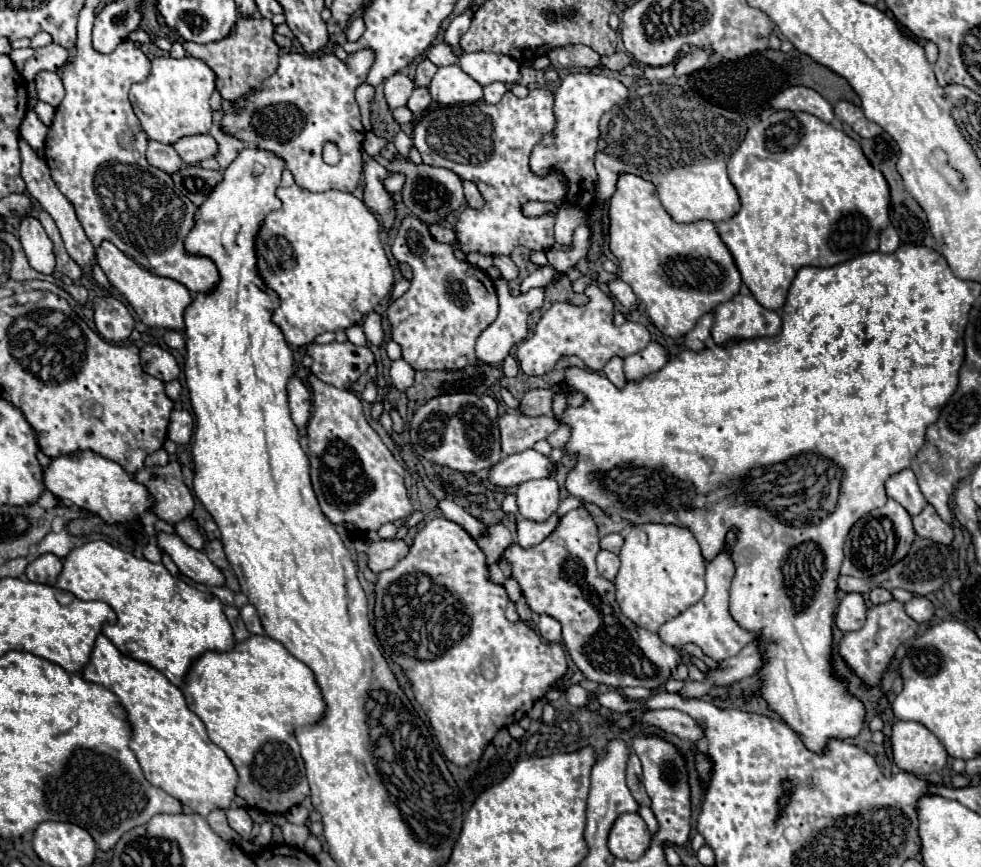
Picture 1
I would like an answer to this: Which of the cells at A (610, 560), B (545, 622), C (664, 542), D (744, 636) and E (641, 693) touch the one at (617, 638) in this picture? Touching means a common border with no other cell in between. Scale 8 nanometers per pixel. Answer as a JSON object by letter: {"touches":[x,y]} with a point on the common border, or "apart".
{"A":{"touches":[597,568]},"B":{"touches":[557,621]},"C":{"touches":[626,615]},"D":{"touches":[666,643]},"E":{"touches":[637,686]}}

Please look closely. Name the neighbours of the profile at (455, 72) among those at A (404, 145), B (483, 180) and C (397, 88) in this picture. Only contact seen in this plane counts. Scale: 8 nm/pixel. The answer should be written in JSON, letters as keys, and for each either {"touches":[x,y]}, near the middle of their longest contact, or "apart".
{"A":"apart","B":{"touches":[460,102]},"C":"apart"}

